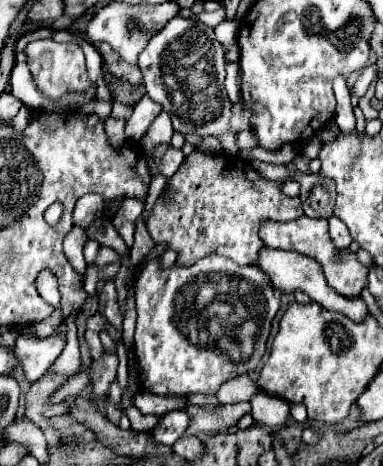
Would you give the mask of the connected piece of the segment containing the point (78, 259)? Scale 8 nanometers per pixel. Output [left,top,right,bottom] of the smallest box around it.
[63,226,87,282]

